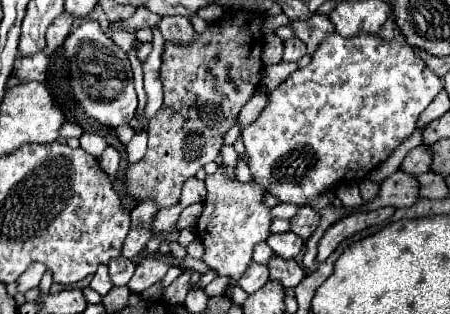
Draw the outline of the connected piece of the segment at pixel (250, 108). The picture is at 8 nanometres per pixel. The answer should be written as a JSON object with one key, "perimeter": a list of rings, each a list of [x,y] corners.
{"perimeter":[[[256,90],[254,96],[244,104],[244,108],[238,114],[238,124],[240,124],[240,132],[250,126],[254,122],[254,118],[260,116],[260,112],[266,108],[268,104],[268,94],[264,90]]]}

